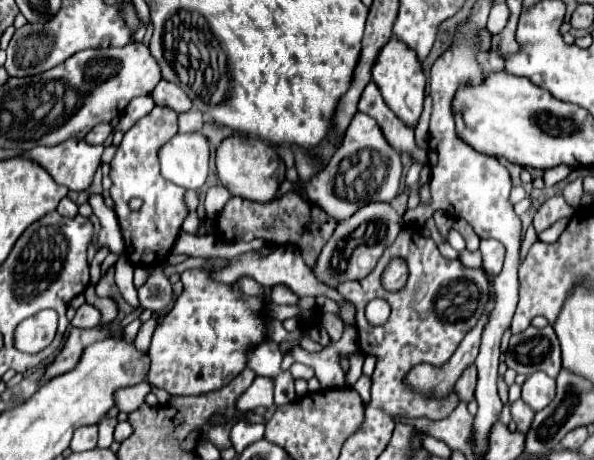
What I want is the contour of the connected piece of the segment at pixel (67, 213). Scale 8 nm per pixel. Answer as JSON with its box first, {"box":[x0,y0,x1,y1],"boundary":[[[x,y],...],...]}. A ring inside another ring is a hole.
{"box":[56,197,78,217],"boundary":[[[64,197],[62,201],[60,201],[60,205],[58,205],[58,209],[56,209],[60,215],[64,215],[64,217],[74,217],[74,215],[78,215],[78,205],[74,203],[74,201],[70,201],[68,197]]]}

